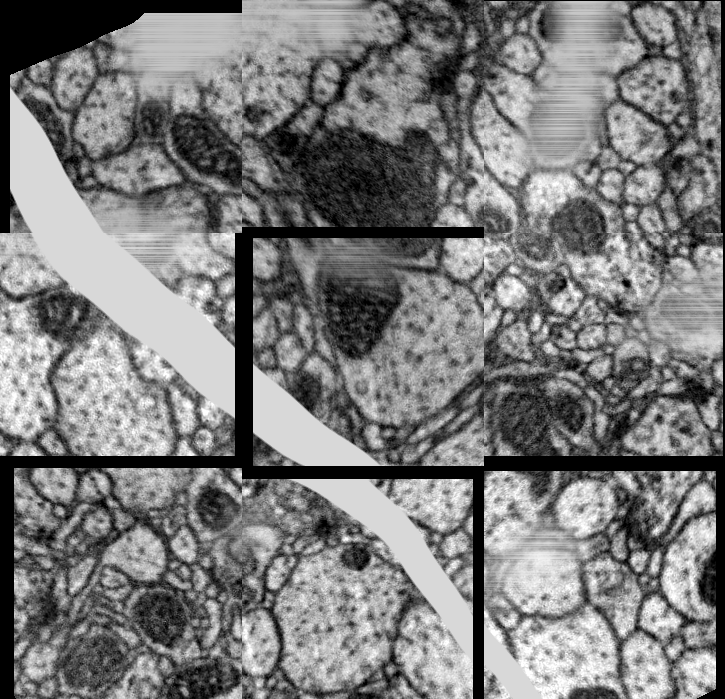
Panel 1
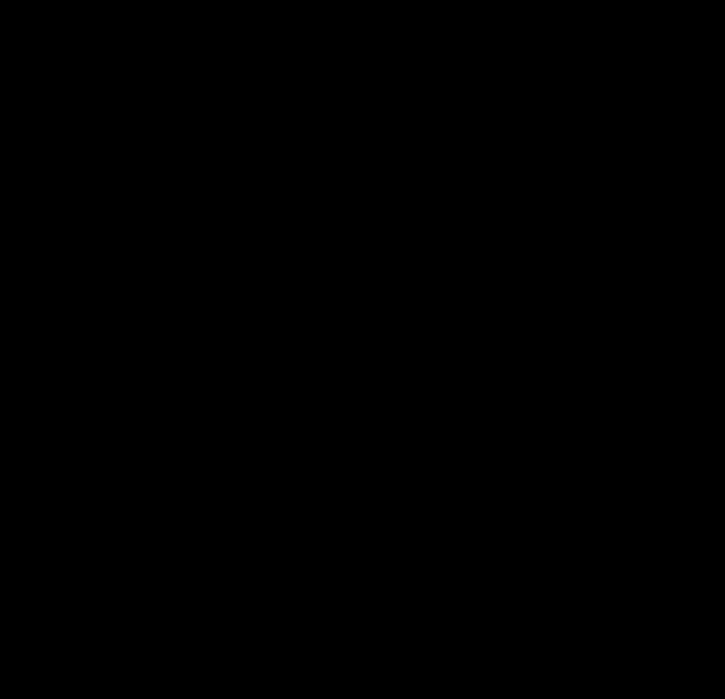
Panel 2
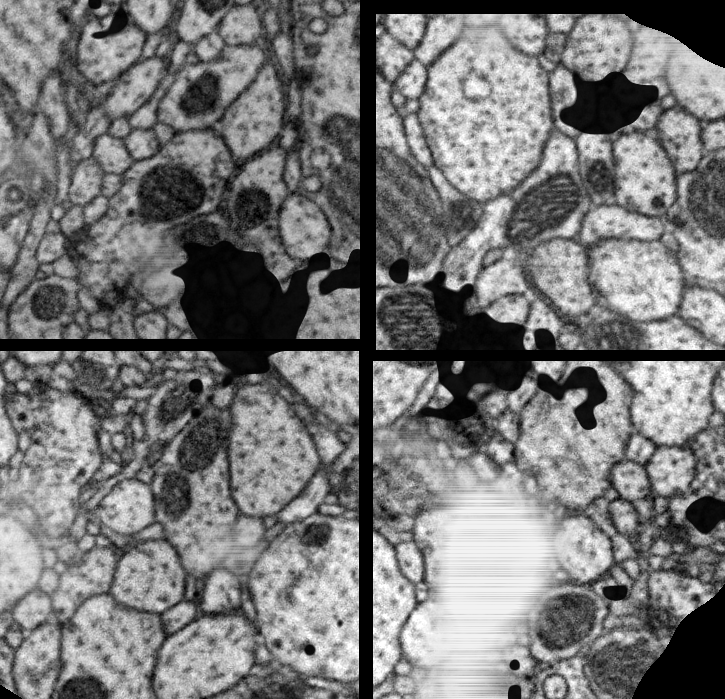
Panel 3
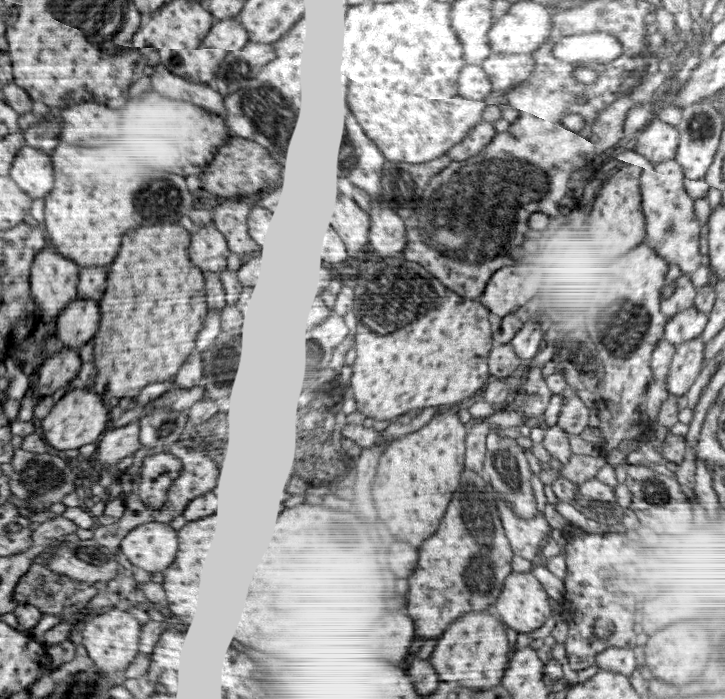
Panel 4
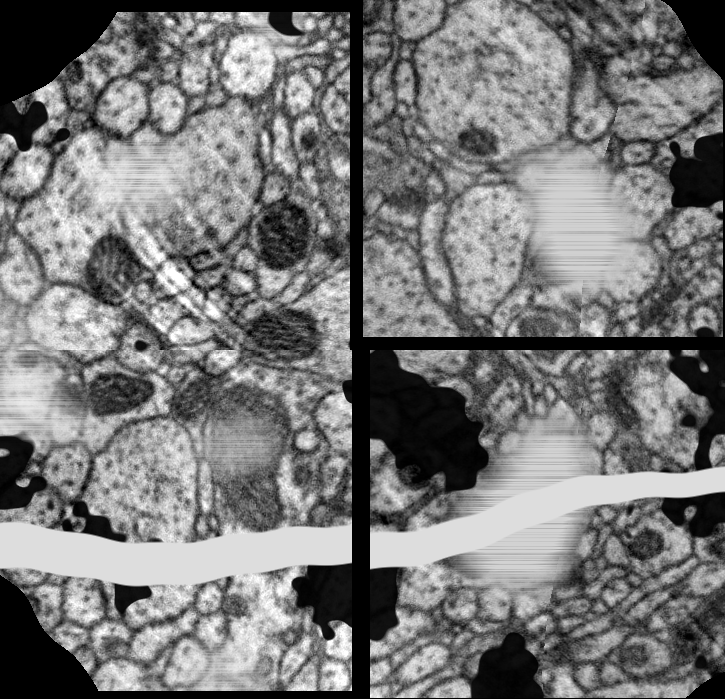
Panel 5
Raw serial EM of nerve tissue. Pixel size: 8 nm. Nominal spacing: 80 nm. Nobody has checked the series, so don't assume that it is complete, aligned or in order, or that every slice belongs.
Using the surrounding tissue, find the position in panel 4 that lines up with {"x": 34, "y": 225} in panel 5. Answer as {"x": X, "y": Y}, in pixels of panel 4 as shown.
{"x": 80, "y": 158}

